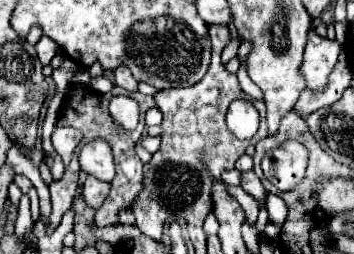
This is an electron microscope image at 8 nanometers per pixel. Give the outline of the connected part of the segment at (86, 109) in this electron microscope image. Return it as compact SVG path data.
M69 84L67 90L65 90L65 96L63 96L63 104L59 108L59 114L57 114L57 124L55 126L71 126L71 128L77 128L83 132L83 140L79 146L95 140L95 138L101 138L105 140L111 150L113 150L113 158L115 158L115 166L117 166L117 174L111 182L111 190L109 190L109 196L106 197L103 205L97 209L95 214L94 223L98 228L103 226L111 226L111 224L117 224L117 210L121 208L127 208L127 202L133 200L139 190L141 190L141 184L143 184L143 162L139 160L139 156L135 154L135 144L141 140L141 132L145 130L145 110L155 106L153 104L153 96L145 96L141 92L131 92L127 96L135 96L139 98L139 104L141 104L141 118L139 118L139 126L135 130L125 130L121 124L117 124L111 114L109 114L109 100L115 96L115 94L127 94L123 88L113 88L111 92L107 94L99 94L95 90L87 90L85 86L75 86L75 84Z

